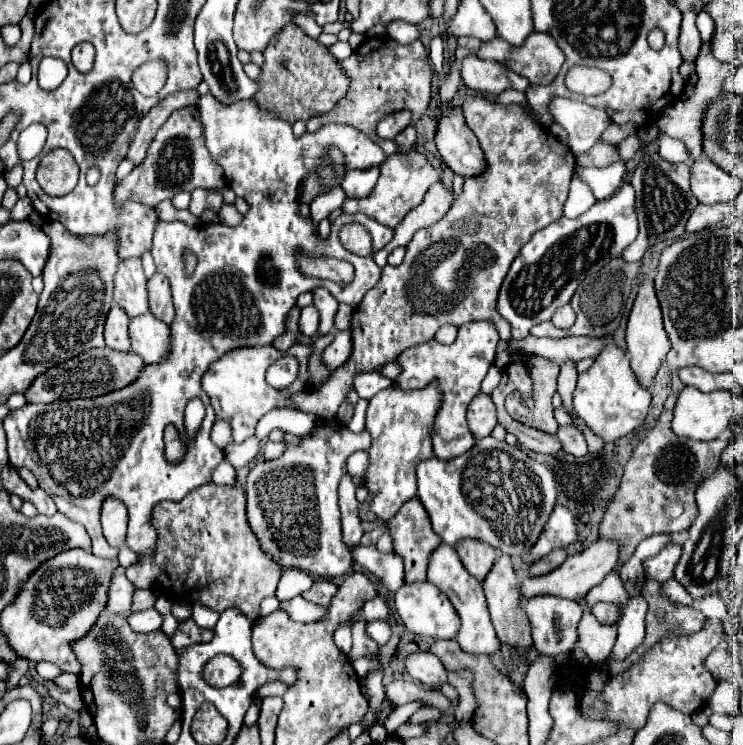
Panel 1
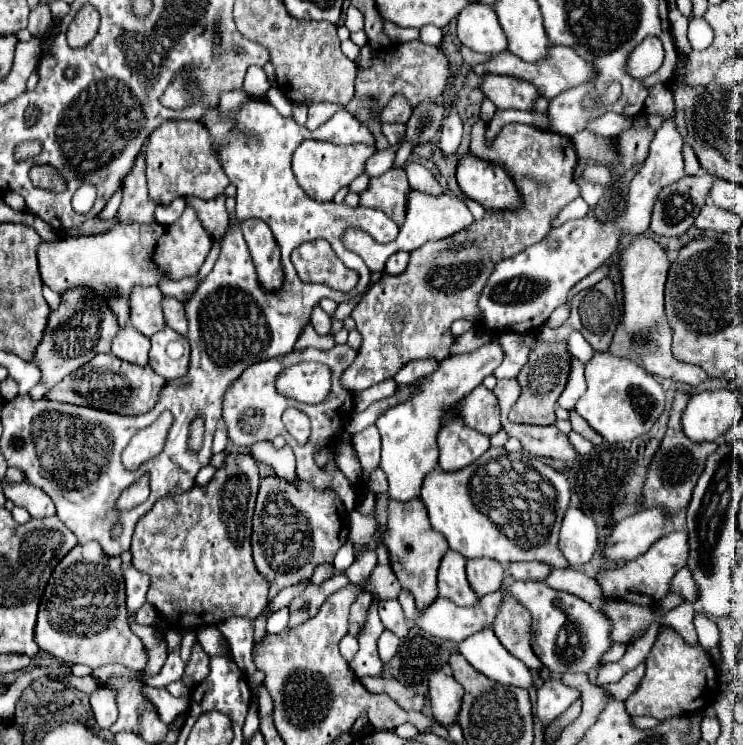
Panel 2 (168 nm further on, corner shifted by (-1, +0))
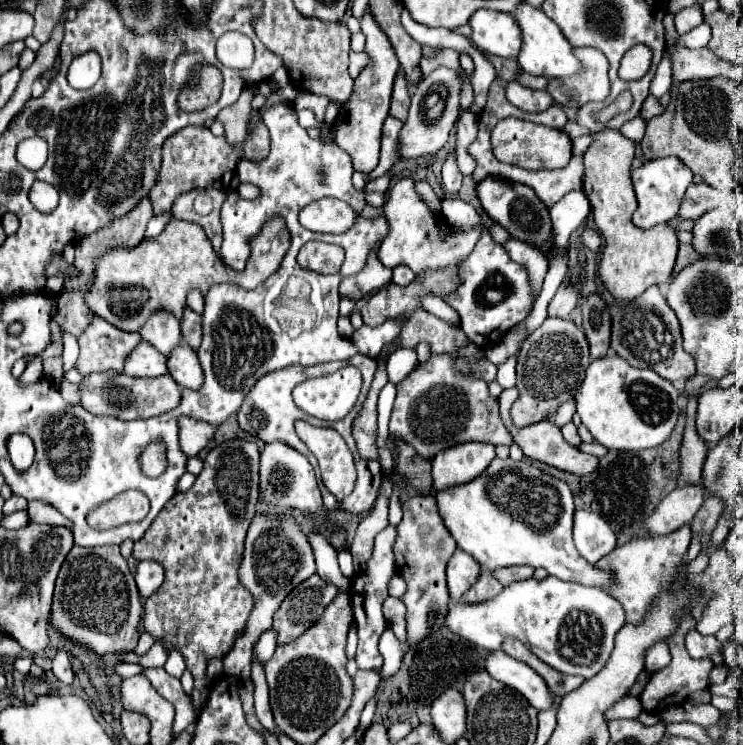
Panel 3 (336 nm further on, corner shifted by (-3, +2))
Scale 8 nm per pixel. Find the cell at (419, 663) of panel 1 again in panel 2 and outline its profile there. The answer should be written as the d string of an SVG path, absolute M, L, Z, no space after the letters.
M434 672L430 676L428 686L430 686L428 698L430 698L434 720L444 728L458 722L464 688L456 682L456 678L448 676L444 672Z

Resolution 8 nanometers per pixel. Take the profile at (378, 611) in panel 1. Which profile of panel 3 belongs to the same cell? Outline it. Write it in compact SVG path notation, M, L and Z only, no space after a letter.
M388 596L384 600L382 610L384 610L384 618L388 622L388 628L396 634L396 638L400 642L406 642L408 638L406 638L406 606L404 606L404 602Z

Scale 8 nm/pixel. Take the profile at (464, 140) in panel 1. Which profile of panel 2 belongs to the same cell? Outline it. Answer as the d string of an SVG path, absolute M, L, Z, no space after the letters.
M466 154L458 162L456 170L462 192L476 200L484 210L518 210L522 206L522 194L518 192L512 176L492 162L484 162Z

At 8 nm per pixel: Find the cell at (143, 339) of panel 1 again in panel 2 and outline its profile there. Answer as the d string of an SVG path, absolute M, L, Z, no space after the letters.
M164 328L150 338L150 366L156 374L164 376L166 380L182 378L190 366L190 344L186 336L180 336L172 328Z

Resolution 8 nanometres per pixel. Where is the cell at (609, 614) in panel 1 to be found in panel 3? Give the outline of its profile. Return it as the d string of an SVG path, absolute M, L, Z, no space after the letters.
M692 630L686 638L686 644L690 646L690 654L694 658L704 658L704 656L710 656L718 650L722 650L722 646L718 644L718 640L714 636L702 636L700 632Z

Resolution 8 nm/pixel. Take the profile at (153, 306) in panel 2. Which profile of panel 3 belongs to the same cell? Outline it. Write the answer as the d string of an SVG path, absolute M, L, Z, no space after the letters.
M156 310L144 324L142 330L138 330L140 336L150 342L154 348L158 348L162 354L170 354L174 346L182 342L180 324L178 318L174 318L166 310Z

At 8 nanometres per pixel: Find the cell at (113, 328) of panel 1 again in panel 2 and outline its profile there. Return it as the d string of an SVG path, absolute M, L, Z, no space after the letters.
M132 326L122 328L112 342L112 354L124 362L148 366L148 352L150 352L150 340L146 336L140 336Z

